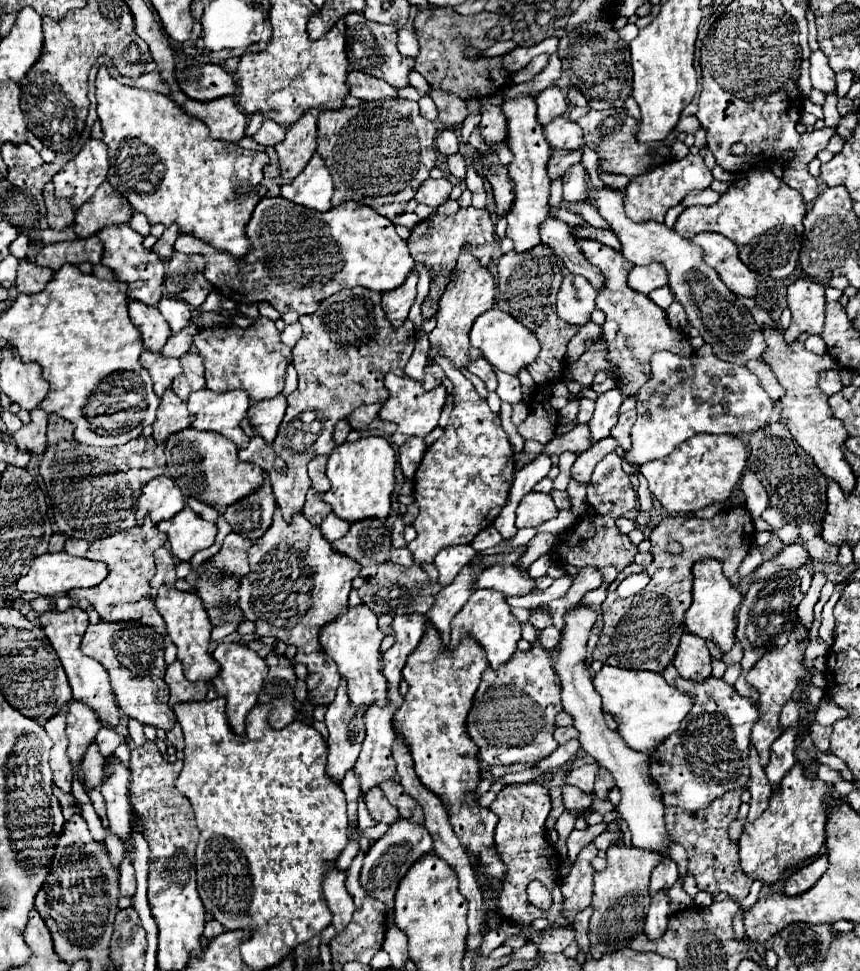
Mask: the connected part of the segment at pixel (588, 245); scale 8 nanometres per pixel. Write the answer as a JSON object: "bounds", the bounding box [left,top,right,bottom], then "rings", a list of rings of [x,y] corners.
{"bounds":[580,238,692,396],"rings":[[[588,238],[580,240],[580,250],[592,266],[600,268],[604,276],[604,288],[598,292],[596,306],[606,314],[606,322],[602,326],[602,338],[608,340],[610,344],[608,348],[610,362],[618,366],[616,370],[616,376],[620,378],[618,388],[622,390],[624,396],[636,394],[638,388],[650,376],[652,354],[660,350],[670,350],[680,356],[690,356],[692,354],[690,340],[684,332],[670,328],[670,322],[666,322],[666,312],[660,306],[656,306],[646,294],[638,294],[632,288],[628,288],[626,278],[628,272],[634,268],[634,264],[630,264],[620,252],[616,252],[606,244],[600,244],[598,240],[588,240]]]}

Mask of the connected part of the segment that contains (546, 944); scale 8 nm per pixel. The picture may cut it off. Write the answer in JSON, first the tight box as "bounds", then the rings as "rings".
{"bounds":[538,926,574,954],"rings":[[[566,926],[566,928],[552,928],[552,930],[544,930],[540,934],[540,940],[538,940],[538,948],[540,948],[540,954],[546,954],[546,952],[564,952],[564,948],[568,944],[574,942],[574,928]]]}

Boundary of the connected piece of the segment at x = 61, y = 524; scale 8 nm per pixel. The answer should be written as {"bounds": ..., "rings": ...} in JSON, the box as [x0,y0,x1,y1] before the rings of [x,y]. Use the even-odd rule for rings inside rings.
{"bounds":[40,414,164,542],"rings":[[[50,414],[46,436],[48,444],[40,462],[40,476],[44,478],[58,530],[68,538],[94,542],[132,528],[142,486],[164,474],[164,444],[138,436],[124,444],[122,450],[92,448],[78,442],[72,434],[72,424],[58,414]]]}

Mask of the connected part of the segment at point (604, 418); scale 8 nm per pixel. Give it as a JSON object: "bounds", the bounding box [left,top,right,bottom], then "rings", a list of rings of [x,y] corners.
{"bounds":[588,388,622,442],"rings":[[[612,388],[612,390],[598,394],[594,416],[588,422],[590,432],[592,432],[592,442],[610,436],[610,428],[618,422],[620,404],[622,404],[622,394],[618,388]]]}

